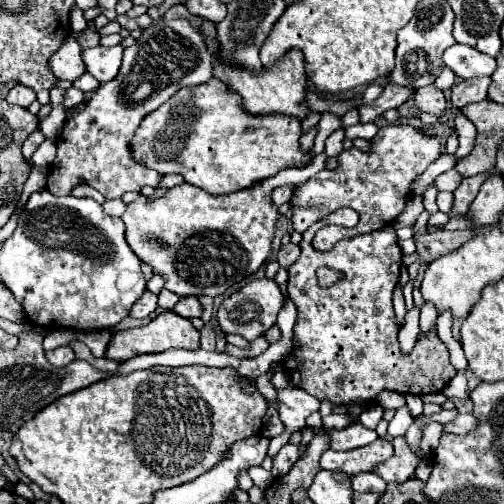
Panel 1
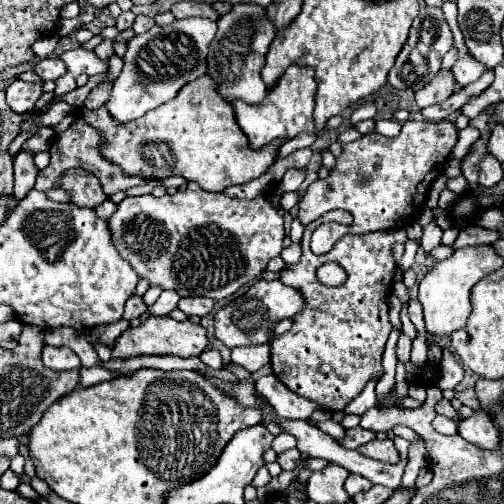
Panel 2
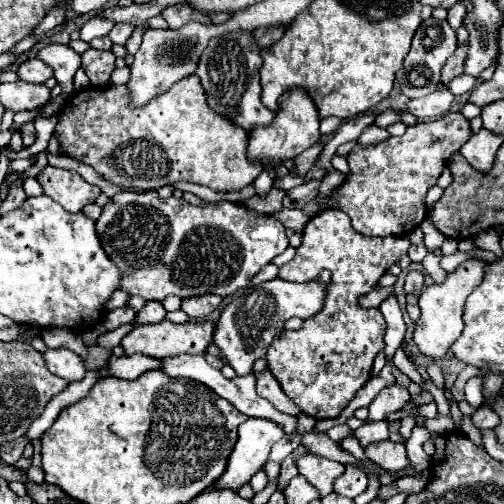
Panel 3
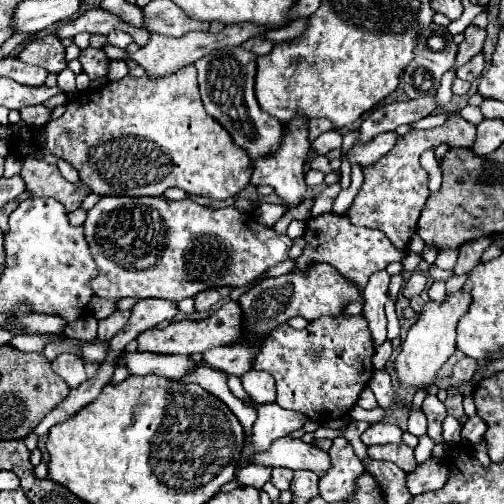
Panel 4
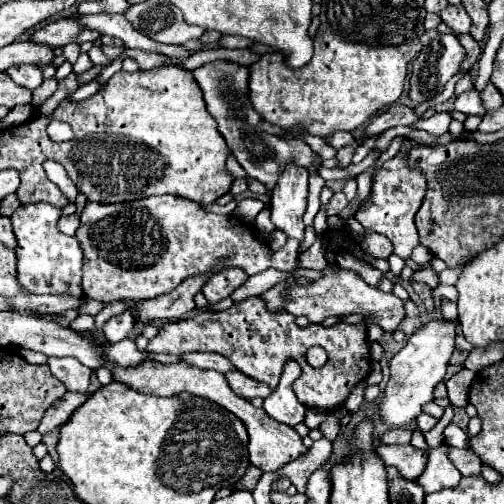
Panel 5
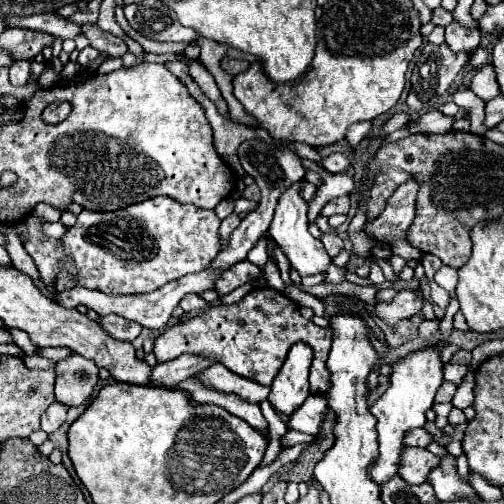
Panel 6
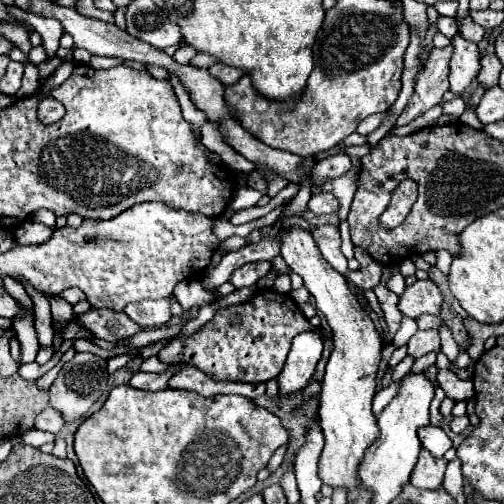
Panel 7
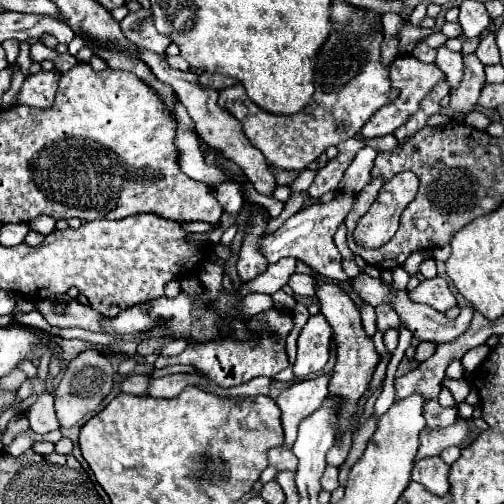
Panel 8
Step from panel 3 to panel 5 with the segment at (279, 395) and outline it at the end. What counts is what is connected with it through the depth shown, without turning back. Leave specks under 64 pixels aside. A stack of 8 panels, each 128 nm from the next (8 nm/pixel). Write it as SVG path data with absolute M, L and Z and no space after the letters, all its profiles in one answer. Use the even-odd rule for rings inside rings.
M230 370L230 372L226 372L224 376L226 376L230 388L232 388L238 396L242 396L242 398L246 398L246 400L252 400L252 398L256 398L256 396L266 398L266 396L272 392L268 384L256 382L256 380L252 380L252 378L244 376L244 374L238 372L238 370Z

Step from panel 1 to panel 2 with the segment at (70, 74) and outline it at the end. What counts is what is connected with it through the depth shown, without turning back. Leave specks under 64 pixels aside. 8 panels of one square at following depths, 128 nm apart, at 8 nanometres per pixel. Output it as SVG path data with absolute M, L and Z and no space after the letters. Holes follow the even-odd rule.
M60 58L38 60L32 70L34 70L34 74L38 74L42 78L42 82L46 82L46 80L58 80L66 72L64 62Z

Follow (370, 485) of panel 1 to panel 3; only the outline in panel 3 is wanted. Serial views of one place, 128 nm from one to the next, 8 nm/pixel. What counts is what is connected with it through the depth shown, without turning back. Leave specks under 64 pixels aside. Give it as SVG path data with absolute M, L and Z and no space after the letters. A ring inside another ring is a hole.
M346 464L346 470L342 476L336 478L334 482L334 492L346 498L356 498L358 494L362 494L368 486L368 478L366 474L354 466L354 464Z

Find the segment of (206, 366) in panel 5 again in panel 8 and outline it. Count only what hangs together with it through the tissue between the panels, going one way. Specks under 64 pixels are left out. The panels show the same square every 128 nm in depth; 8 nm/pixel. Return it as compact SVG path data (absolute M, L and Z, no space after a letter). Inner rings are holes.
M140 374L128 376L128 378L124 378L124 380L120 382L120 390L122 390L122 392L126 392L126 394L142 396L142 394L146 394L148 380L150 380L150 376L140 376Z

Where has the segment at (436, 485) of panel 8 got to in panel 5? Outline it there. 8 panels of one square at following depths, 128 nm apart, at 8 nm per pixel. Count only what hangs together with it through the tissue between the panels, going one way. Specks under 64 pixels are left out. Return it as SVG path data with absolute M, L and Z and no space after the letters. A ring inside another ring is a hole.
M380 444L376 448L378 456L384 460L386 466L394 466L402 478L406 480L416 480L426 464L428 464L428 452L418 450L414 446L386 446Z

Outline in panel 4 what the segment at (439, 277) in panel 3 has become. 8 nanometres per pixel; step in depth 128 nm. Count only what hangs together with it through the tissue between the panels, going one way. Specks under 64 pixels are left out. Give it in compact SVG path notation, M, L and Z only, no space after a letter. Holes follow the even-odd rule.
M434 282L434 284L430 286L428 294L430 294L430 298L432 298L434 302L444 304L444 302L446 302L446 286L444 286L444 282Z

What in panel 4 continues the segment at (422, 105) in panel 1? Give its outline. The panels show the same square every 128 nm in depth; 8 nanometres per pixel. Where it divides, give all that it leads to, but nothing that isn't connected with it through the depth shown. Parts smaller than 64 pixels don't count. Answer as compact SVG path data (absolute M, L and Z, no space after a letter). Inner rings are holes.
M468 26L464 32L466 40L458 46L458 60L454 68L460 68L462 64L466 64L472 56L476 56L482 50L484 38L486 38L486 30L478 28L478 26Z

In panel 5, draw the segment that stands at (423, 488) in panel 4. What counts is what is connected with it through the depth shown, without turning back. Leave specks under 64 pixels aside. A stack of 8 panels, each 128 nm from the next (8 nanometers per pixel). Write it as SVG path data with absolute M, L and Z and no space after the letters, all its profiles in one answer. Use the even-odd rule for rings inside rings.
M442 442L440 446L436 446L428 452L428 466L426 466L424 474L416 480L418 484L424 486L424 490L428 494L440 492L444 488L456 488L462 478L458 468L448 458L448 450L450 450L450 446L446 442Z

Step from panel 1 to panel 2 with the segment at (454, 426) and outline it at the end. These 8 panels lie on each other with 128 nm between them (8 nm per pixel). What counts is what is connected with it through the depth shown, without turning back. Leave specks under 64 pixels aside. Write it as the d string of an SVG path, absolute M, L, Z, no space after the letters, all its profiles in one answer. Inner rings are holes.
M476 410L470 418L466 418L460 426L458 426L458 434L462 438L466 438L468 442L480 446L480 448L488 448L488 450L496 450L500 446L500 436L496 426L490 422L488 414L484 410Z

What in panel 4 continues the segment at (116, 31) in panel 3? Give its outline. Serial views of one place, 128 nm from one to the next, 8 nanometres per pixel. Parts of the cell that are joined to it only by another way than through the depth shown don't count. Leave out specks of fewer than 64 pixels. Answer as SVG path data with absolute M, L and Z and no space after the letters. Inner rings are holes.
M110 32L110 34L108 34L108 42L110 42L112 46L126 48L126 46L132 42L132 36L128 36L126 32Z

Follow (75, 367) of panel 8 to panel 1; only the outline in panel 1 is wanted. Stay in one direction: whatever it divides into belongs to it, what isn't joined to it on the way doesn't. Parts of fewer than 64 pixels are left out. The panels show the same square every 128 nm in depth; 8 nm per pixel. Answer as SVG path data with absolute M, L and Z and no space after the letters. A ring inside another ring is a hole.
M60 346L56 350L48 350L46 358L48 358L48 362L52 366L68 366L76 358L76 354L74 354L74 350L70 346Z

